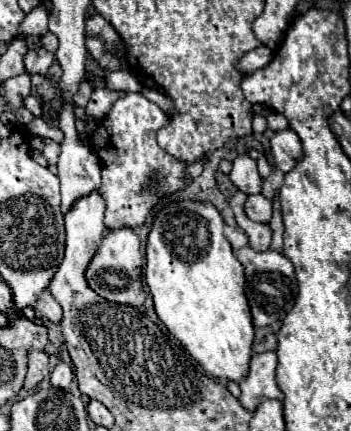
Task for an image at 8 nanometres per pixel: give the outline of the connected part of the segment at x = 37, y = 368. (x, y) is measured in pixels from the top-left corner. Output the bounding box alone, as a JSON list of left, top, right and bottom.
[25,351,49,389]

